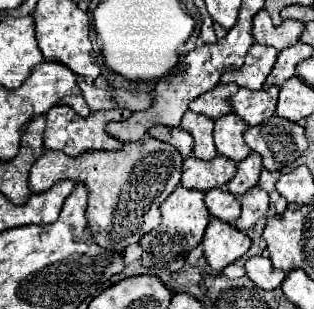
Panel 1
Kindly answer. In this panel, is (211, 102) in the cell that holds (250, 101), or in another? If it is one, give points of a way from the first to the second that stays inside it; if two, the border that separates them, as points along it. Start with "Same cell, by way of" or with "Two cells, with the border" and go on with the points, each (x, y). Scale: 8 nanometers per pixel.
Two cells, with the border (232, 113), (230, 99), (231, 96), (234, 96), (239, 91), (239, 87)

